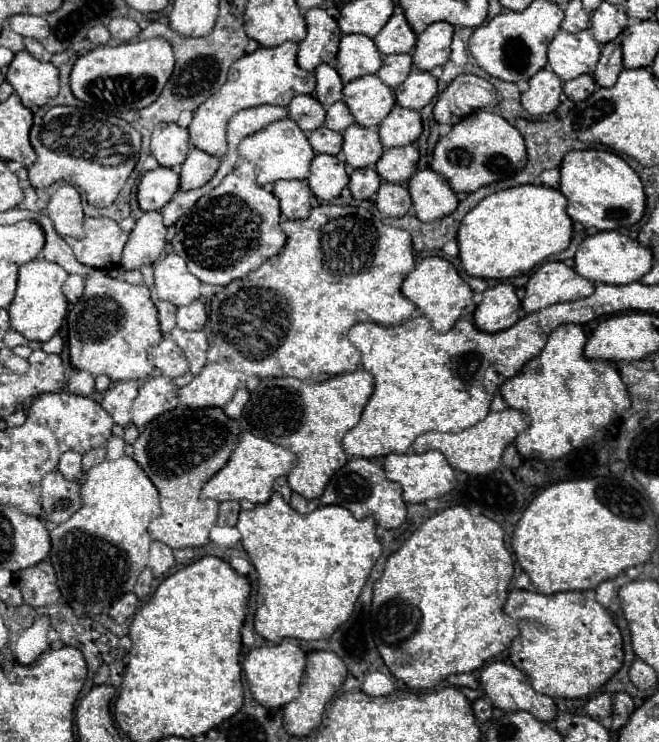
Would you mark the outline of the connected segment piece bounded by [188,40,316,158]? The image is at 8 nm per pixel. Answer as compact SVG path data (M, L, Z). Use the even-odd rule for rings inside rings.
M288 40L288 42L282 42L278 46L270 46L270 48L260 46L258 50L248 52L242 58L238 58L230 66L230 76L228 76L226 84L222 84L222 88L218 92L214 92L208 100L204 100L196 108L194 120L188 126L192 144L198 146L204 152L216 156L216 158L222 158L226 154L226 148L228 148L228 144L226 144L226 124L238 110L260 106L260 104L288 106L290 100L298 92L312 94L314 88L316 88L314 72L300 68L296 54L298 54L298 44Z

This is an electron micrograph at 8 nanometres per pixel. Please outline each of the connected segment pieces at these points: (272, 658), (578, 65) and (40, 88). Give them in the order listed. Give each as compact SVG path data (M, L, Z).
M283 639L278 644L266 644L266 646L252 648L248 652L248 656L244 658L242 668L246 674L248 688L250 688L252 696L256 698L256 702L260 702L266 708L278 708L278 706L286 706L288 702L298 698L304 664L306 664L306 658L298 643L292 639Z
M590 28L574 34L558 30L548 46L548 64L562 80L570 80L580 74L592 74L600 54L602 46L594 40Z
M28 50L14 56L6 72L8 82L14 86L16 94L22 98L24 106L48 104L60 88L60 72L52 62L34 58Z

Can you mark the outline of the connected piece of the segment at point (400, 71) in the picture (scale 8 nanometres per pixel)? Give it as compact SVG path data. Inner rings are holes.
M390 54L384 56L384 64L376 74L382 78L384 84L396 88L406 80L412 68L414 68L414 60L410 54Z

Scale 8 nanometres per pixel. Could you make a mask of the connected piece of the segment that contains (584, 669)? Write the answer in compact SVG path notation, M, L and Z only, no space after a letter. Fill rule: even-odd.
M512 590L508 594L508 600L504 604L504 612L516 620L520 620L524 626L522 626L522 632L520 632L520 650L522 650L522 656L524 656L524 670L528 670L528 676L532 680L532 686L536 692L540 694L548 694L548 696L560 696L564 699L579 699L586 698L599 690L608 682L608 678L620 670L622 662L624 662L624 650L622 650L622 634L620 634L620 628L616 626L616 622L612 620L612 616L606 612L604 606L600 606L596 602L595 594L593 590L566 590L566 592L556 592L556 594L540 594L540 592L532 592L532 590Z

